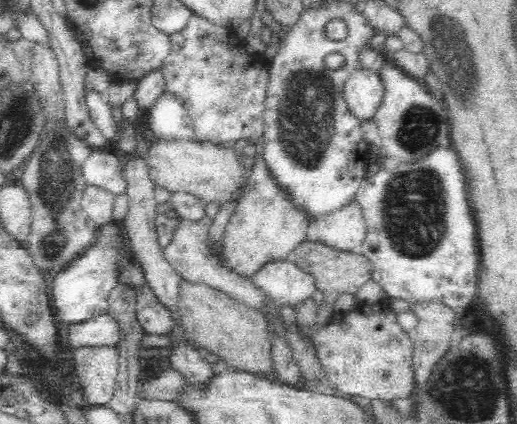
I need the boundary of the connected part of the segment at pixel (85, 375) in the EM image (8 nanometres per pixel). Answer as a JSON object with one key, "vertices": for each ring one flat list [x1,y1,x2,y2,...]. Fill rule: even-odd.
{"vertices":[[87,346,70,350,74,372,81,384,84,402,105,406,114,396,119,358,114,346]]}

